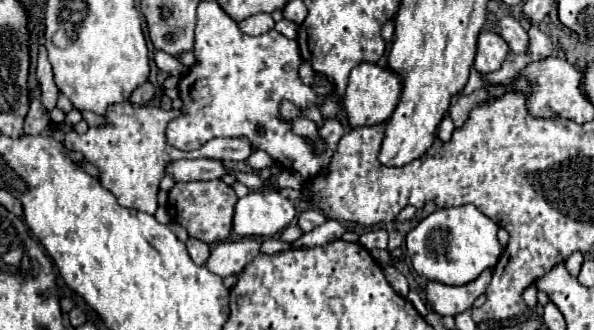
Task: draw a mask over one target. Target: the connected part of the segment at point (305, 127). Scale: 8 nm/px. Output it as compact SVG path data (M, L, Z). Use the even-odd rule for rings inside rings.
M296 118L296 120L292 120L292 130L294 130L294 134L302 136L304 140L312 140L312 142L314 142L316 136L318 136L318 124L312 122L312 120Z

